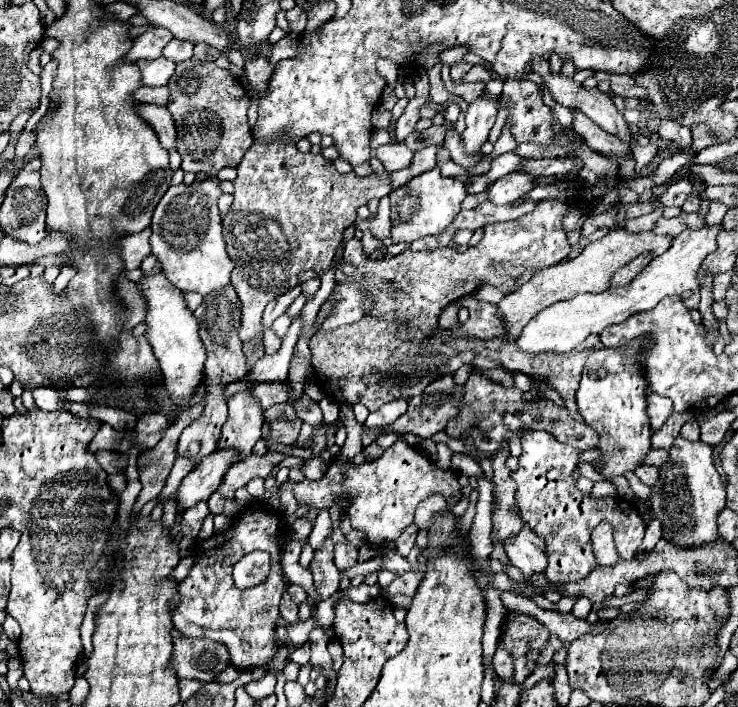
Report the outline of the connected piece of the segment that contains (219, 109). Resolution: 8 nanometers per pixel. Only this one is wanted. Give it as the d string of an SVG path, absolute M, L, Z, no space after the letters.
M190 58L178 64L174 76L168 82L168 90L168 110L176 120L182 170L216 176L226 166L238 166L244 152L254 142L246 118L250 98L242 82L228 70L218 68L214 62L200 62L198 58Z

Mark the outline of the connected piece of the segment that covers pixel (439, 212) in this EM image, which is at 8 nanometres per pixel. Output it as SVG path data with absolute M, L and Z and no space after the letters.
M432 168L390 192L388 198L392 204L392 242L414 242L428 234L440 234L456 218L466 198L466 188L462 180L442 176L438 168Z

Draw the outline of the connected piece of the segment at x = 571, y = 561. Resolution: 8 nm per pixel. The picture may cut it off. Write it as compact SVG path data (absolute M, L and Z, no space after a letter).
M524 430L520 468L512 472L512 478L518 484L516 502L520 506L522 520L536 532L536 536L546 540L546 554L548 554L546 578L554 584L578 582L598 566L590 548L590 534L602 520L614 526L614 542L618 546L618 554L626 556L626 560L634 558L646 528L640 512L632 502L620 497L618 500L614 496L608 496L606 500L604 498L594 500L590 494L582 494L576 488L572 470L578 466L578 458L580 452L576 448L560 444L548 432Z

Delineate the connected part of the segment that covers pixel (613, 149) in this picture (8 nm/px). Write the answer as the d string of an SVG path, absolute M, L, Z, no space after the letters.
M572 110L572 116L574 116L572 130L584 138L584 142L586 142L588 148L592 148L592 150L596 150L596 152L600 152L604 156L610 156L610 154L624 156L628 152L630 146L626 142L622 142L620 138L604 132L598 124L594 124L592 120L588 120L582 112Z

